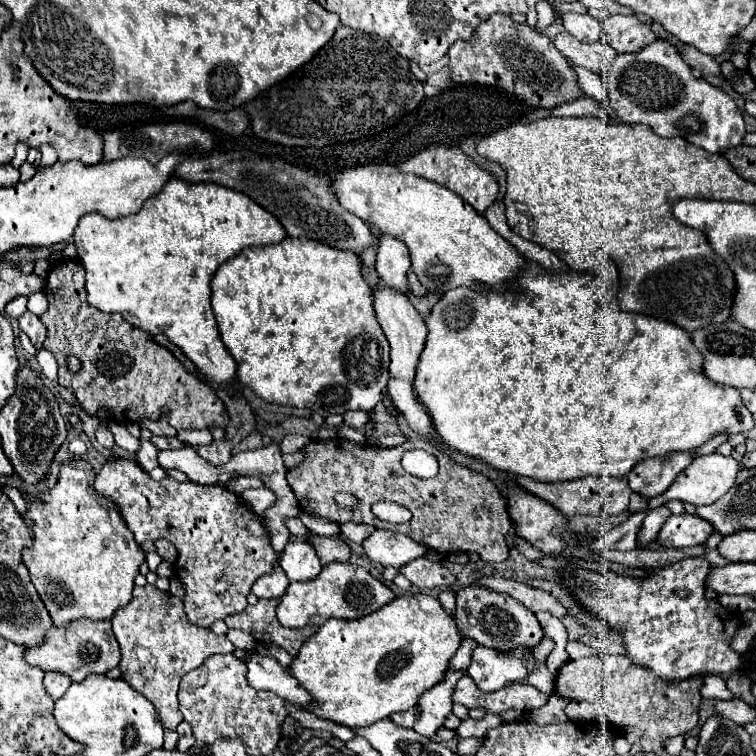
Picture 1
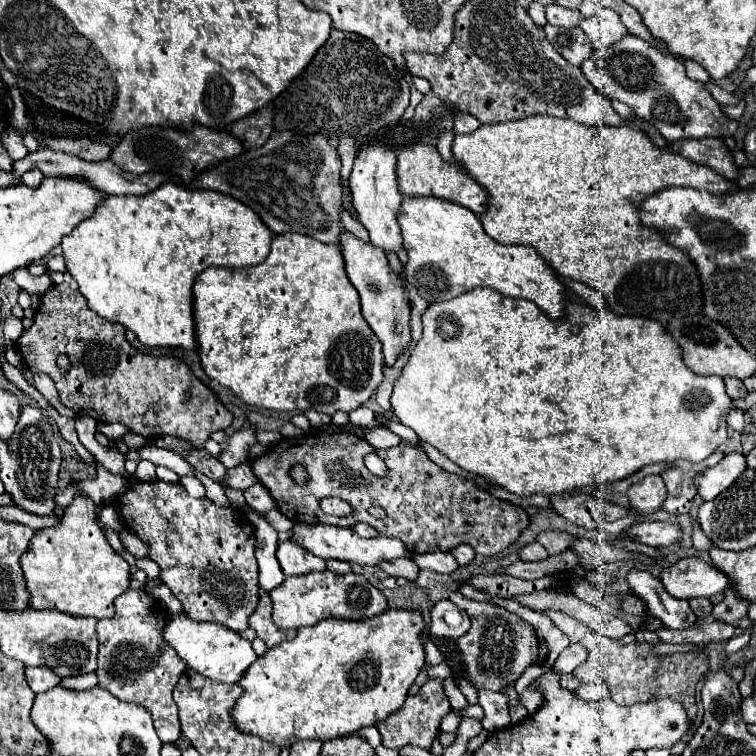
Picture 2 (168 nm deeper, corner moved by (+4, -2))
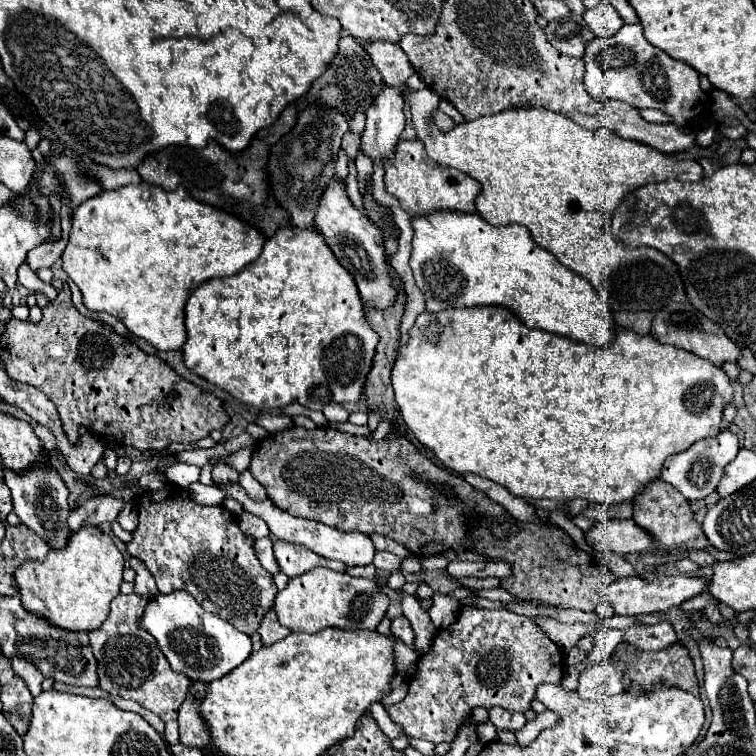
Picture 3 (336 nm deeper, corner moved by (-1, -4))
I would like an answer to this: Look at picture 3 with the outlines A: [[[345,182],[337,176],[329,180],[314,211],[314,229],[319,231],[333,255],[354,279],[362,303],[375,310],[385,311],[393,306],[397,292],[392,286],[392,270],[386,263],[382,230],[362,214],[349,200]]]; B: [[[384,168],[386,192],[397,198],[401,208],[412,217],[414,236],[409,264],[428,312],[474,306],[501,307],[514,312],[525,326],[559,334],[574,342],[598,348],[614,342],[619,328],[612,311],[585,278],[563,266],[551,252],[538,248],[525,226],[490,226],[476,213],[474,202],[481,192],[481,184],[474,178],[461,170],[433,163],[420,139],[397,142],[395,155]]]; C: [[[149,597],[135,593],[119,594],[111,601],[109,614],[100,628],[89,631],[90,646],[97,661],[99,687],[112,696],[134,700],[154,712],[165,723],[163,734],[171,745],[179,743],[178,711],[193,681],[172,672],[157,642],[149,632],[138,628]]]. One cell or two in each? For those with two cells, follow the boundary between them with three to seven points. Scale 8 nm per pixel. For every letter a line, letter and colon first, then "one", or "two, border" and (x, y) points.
A: one
B: two, border (475, 213), (438, 210), (412, 218)
C: one

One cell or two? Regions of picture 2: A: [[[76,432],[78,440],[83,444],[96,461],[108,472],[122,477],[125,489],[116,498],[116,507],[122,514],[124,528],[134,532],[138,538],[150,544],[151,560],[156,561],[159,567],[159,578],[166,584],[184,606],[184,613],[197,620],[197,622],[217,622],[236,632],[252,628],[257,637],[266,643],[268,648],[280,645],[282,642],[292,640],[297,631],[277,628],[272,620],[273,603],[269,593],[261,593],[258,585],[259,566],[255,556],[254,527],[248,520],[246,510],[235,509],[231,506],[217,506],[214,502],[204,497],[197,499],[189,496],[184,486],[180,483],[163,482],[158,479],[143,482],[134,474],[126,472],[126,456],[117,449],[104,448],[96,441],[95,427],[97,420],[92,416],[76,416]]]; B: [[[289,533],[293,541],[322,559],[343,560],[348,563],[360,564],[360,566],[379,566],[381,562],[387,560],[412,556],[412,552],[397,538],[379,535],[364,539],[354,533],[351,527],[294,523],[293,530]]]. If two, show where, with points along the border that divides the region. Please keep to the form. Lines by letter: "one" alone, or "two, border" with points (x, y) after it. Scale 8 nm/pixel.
A: two, border (260, 592), (255, 608), (247, 617), (249, 627)
B: one

